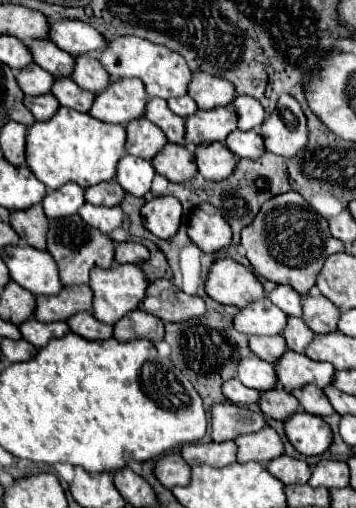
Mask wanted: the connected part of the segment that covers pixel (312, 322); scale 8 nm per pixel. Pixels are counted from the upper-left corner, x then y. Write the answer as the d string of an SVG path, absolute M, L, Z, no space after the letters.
M306 296L304 298L304 322L316 334L334 332L340 318L340 310L324 296Z

